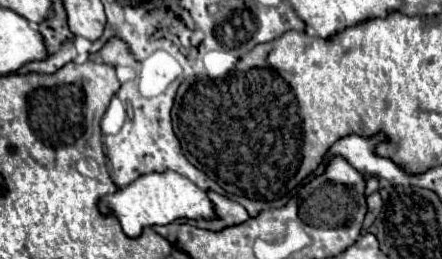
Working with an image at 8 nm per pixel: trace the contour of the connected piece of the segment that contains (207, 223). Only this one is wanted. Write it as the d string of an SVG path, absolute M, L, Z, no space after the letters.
M208 192L210 200L216 204L216 214L218 214L218 220L186 220L181 218L177 220L179 224L189 223L198 228L211 230L214 232L220 232L228 226L238 226L242 222L246 222L250 216L248 212L238 204L238 202L232 202L216 192Z

